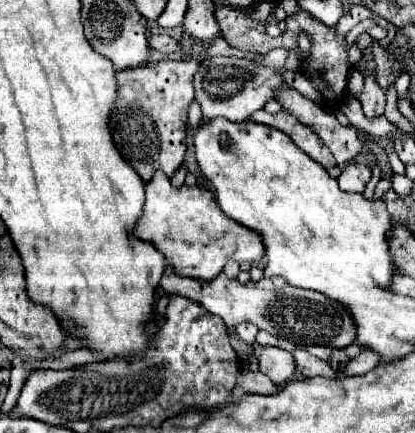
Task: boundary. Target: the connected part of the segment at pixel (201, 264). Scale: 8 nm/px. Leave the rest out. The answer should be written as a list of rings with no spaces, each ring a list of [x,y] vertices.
[[[155,172],[153,180],[145,184],[145,206],[143,214],[137,220],[133,234],[149,244],[153,244],[181,276],[211,280],[217,276],[225,262],[235,258],[237,262],[259,262],[265,254],[261,238],[257,232],[249,232],[245,226],[229,220],[217,208],[211,190],[201,186],[181,186],[175,188],[163,172]]]

